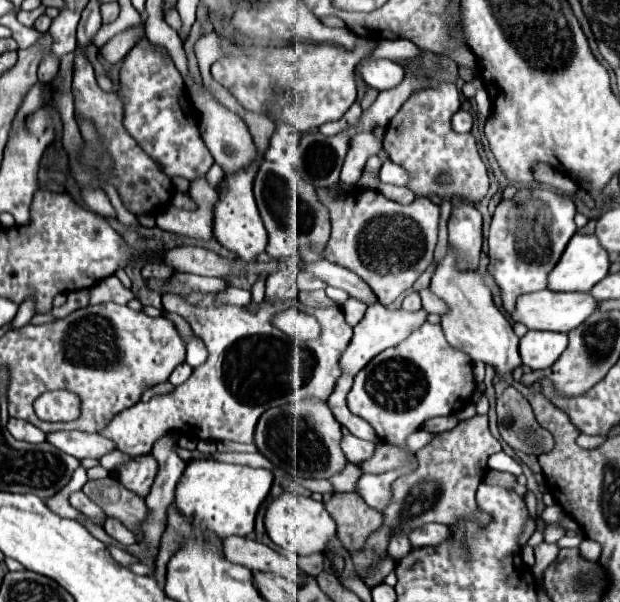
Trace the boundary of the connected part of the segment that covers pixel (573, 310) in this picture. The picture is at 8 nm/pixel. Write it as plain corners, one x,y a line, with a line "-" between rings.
541,290
523,294
517,300
513,320
525,324
529,330
553,330
553,332
571,332
583,320
587,320
595,310
599,302
589,292
553,292
553,290

